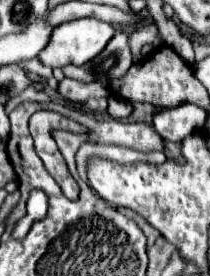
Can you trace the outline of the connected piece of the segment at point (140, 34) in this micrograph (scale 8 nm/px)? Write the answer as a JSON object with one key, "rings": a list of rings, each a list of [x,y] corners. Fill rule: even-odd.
{"rings":[[[152,22],[152,24],[144,24],[142,28],[138,28],[138,30],[132,32],[132,34],[130,34],[130,44],[132,44],[132,52],[134,52],[134,62],[138,62],[138,60],[142,58],[142,56],[140,56],[140,48],[142,48],[144,44],[162,46],[164,40],[162,40],[162,36],[160,36],[160,32],[158,32],[156,22]]]}

